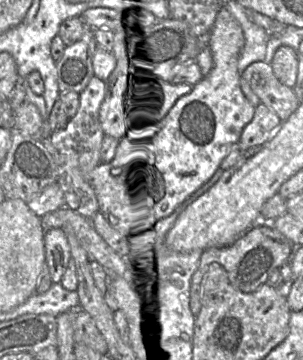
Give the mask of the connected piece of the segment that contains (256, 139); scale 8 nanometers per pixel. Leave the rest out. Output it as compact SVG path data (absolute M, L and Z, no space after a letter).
M260 102L255 107L253 118L243 128L238 142L244 149L261 145L274 135L282 122L273 110Z

